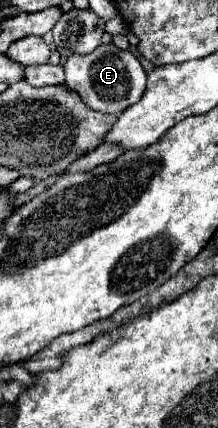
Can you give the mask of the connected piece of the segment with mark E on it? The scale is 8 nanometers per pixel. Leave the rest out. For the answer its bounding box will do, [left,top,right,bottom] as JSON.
[64,44,146,114]

